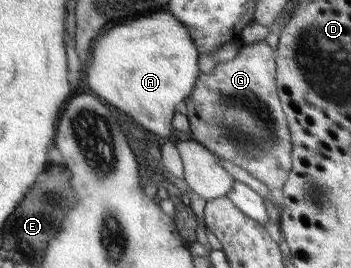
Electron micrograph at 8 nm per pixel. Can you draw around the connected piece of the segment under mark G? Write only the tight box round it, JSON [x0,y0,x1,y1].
[185,39,294,190]

